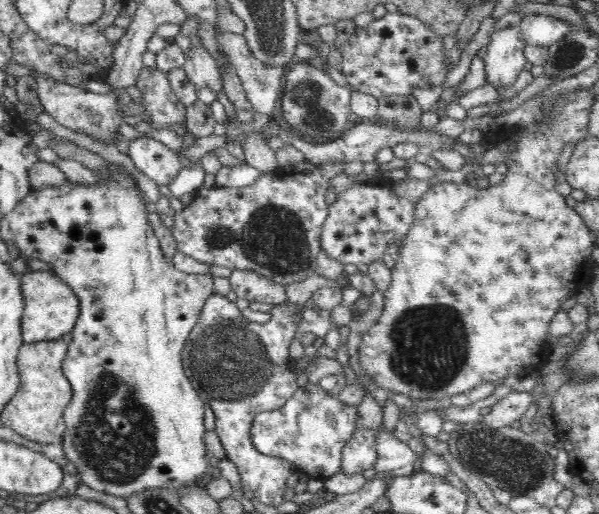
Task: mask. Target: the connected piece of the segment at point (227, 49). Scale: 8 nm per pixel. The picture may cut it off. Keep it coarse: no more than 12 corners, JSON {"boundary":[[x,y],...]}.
{"boundary":[[215,32],[255,113],[272,112],[287,66],[267,67],[244,35]]}

